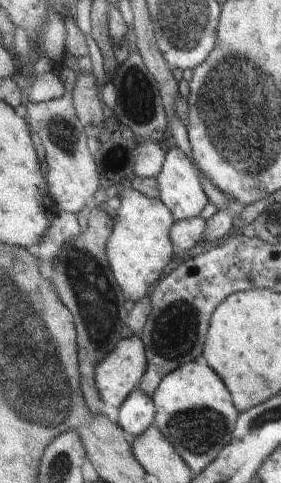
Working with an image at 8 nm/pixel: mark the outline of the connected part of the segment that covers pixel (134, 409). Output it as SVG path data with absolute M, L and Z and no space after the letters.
M137 388L119 407L117 423L130 438L143 433L154 423L154 401L143 390Z

